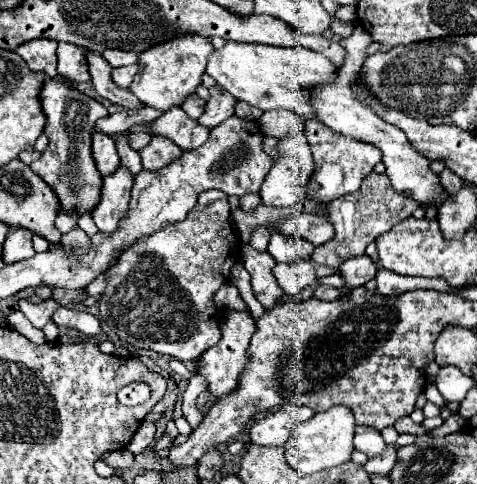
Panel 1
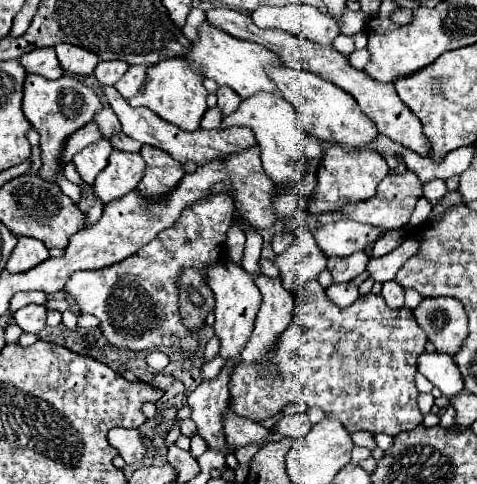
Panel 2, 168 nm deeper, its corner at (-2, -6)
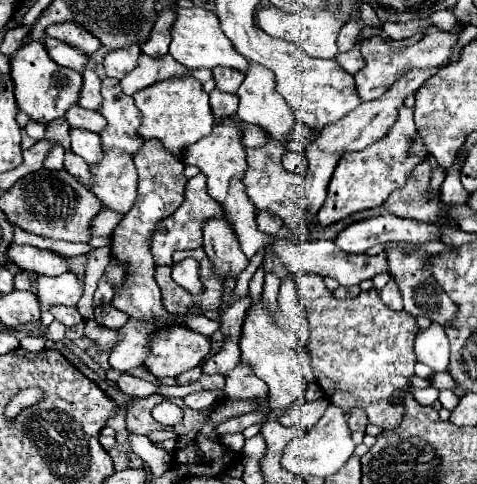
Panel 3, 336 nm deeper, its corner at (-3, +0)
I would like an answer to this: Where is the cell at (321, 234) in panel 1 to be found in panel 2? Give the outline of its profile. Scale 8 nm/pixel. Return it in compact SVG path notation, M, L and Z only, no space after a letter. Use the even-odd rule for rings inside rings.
M338 220L320 226L314 232L314 240L328 258L330 256L346 258L358 250L364 250L370 242L376 242L384 232L386 230L376 226L358 224L352 220Z

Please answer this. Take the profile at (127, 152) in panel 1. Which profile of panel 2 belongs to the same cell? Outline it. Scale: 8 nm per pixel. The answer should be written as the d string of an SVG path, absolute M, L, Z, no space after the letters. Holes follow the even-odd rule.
M104 106L104 110L100 110L100 114L98 114L98 118L94 118L94 122L100 126L104 138L112 138L112 136L120 134L120 122L108 106Z

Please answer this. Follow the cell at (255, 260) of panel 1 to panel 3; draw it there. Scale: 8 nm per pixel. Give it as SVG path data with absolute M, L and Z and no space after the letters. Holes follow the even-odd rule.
M263 302L259 306L251 306L251 312L247 314L247 320L243 324L241 358L245 362L253 364L255 374L265 384L271 384L271 386L269 386L269 408L241 416L241 430L245 430L247 426L251 426L255 422L265 422L271 412L285 410L291 402L305 396L305 390L307 390L305 378L295 374L293 368L289 366L289 364L293 364L295 356L297 356L297 350L295 350L295 338L293 338L291 330L283 332L283 328L275 328L275 324L271 324L271 316L267 316L267 308L263 308ZM273 384L277 384L277 386L273 386Z

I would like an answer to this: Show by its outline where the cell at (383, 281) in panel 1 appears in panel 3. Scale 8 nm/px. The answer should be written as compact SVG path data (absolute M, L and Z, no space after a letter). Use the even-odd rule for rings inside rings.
M389 280L387 286L379 290L379 298L381 298L383 304L389 306L391 310L403 310L403 298L399 296L399 288L395 288L393 280Z

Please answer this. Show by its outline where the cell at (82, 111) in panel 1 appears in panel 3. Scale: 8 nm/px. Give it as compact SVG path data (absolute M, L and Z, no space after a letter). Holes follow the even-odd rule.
M43 38L31 40L25 46L21 46L11 56L9 66L11 66L11 78L13 78L13 86L15 86L17 106L23 112L27 112L33 120L49 124L51 120L65 116L65 112L71 104L77 104L79 88L81 88L81 74L71 68L63 68L63 66L55 64L45 50Z

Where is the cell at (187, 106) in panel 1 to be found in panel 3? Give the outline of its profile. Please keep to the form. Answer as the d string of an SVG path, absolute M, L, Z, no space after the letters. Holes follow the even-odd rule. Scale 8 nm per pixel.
M215 88L215 90L209 94L209 98L211 98L213 114L215 114L217 118L237 114L237 106L239 106L237 94L227 94L227 92L221 92L221 90Z

